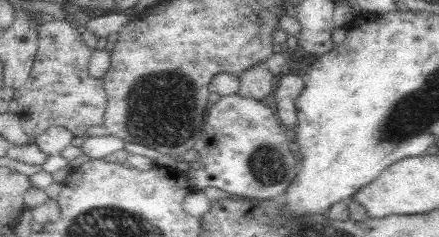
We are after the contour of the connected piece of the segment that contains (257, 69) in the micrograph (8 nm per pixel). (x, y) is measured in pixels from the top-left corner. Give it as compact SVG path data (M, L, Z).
M259 62L254 66L249 66L240 76L238 95L242 97L254 98L261 101L273 92L275 76L270 69L266 69L265 62Z

